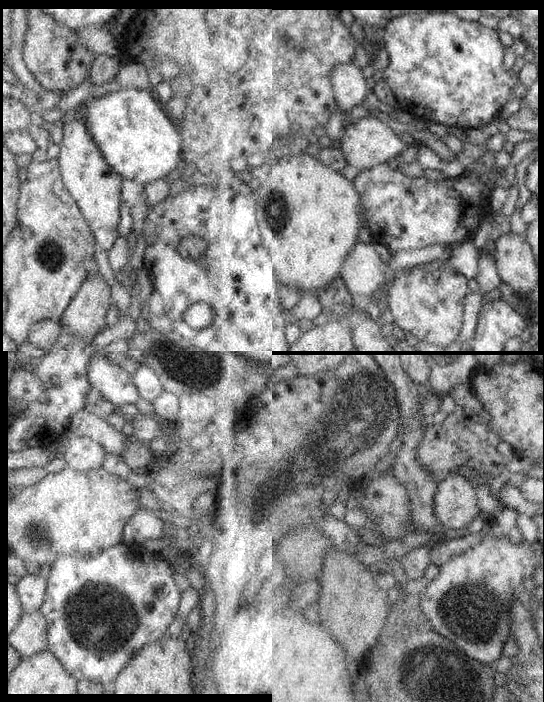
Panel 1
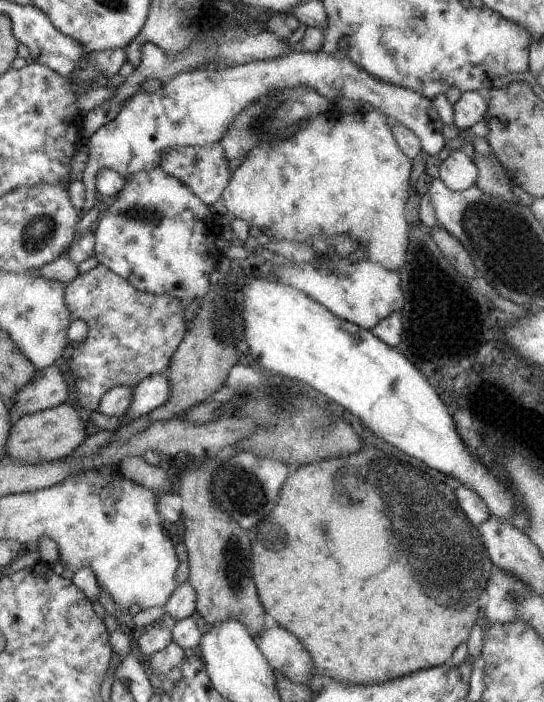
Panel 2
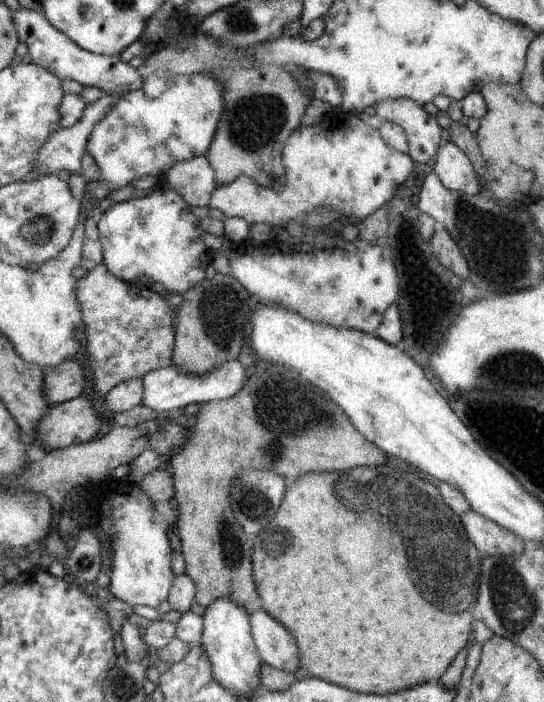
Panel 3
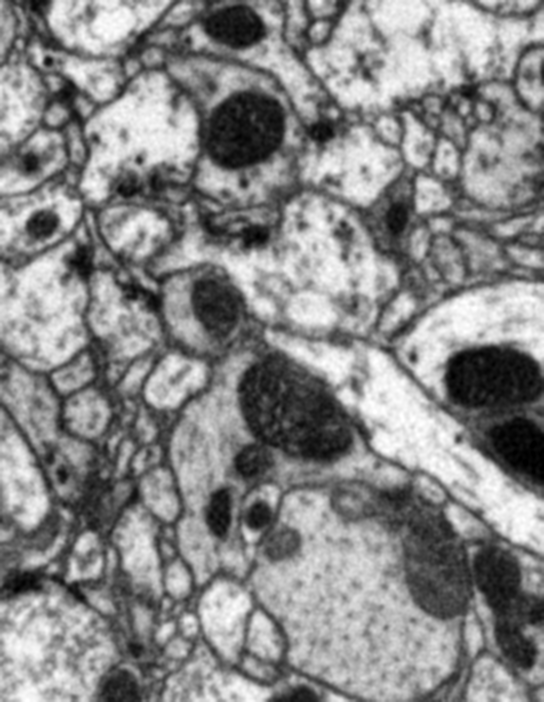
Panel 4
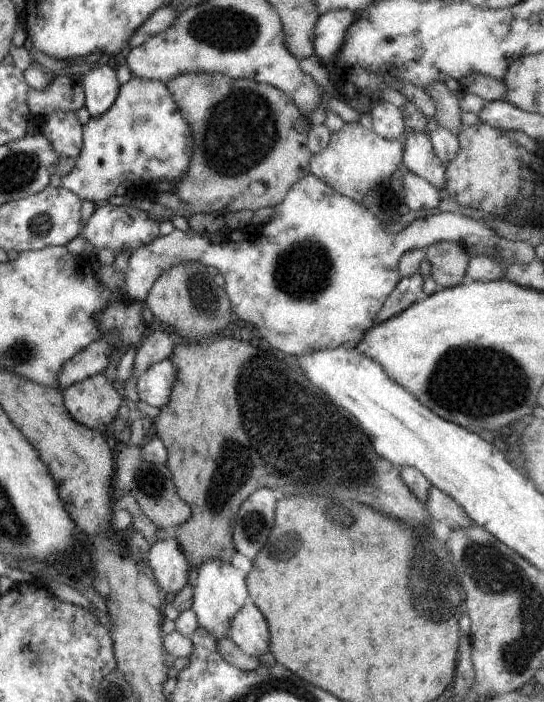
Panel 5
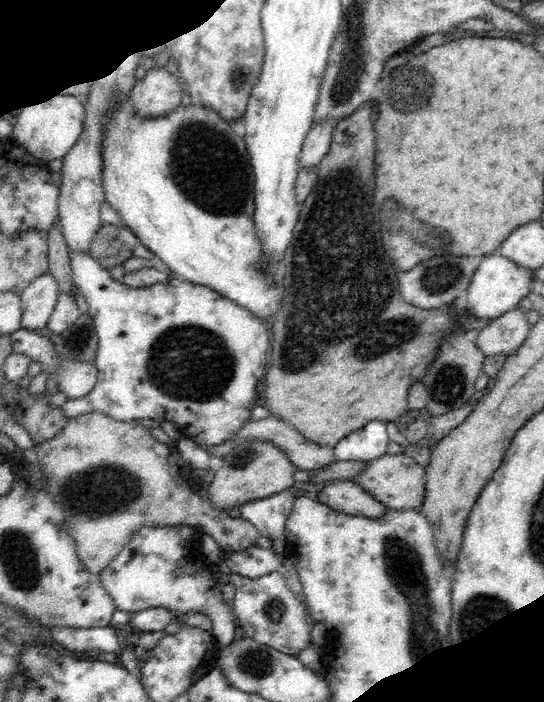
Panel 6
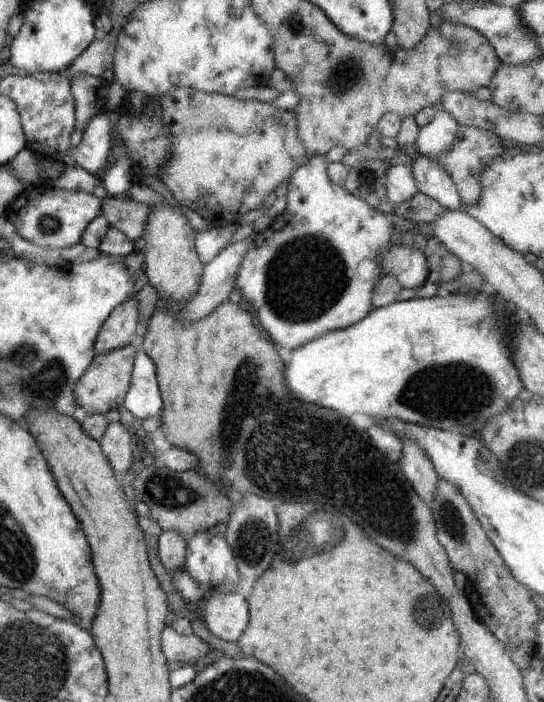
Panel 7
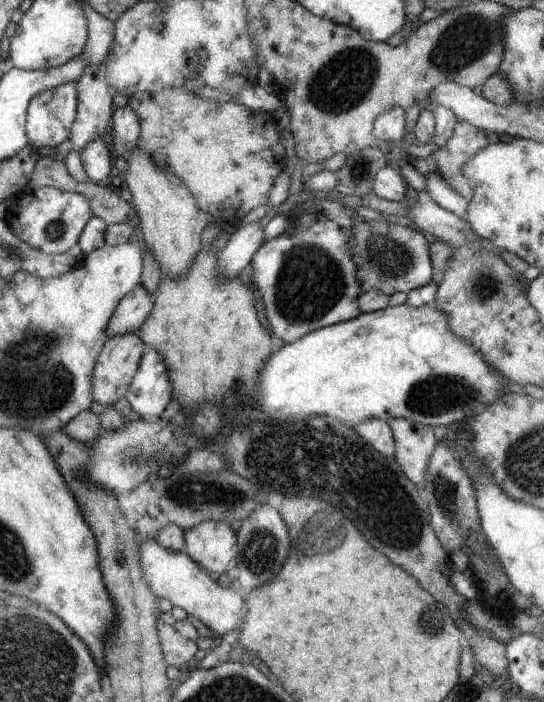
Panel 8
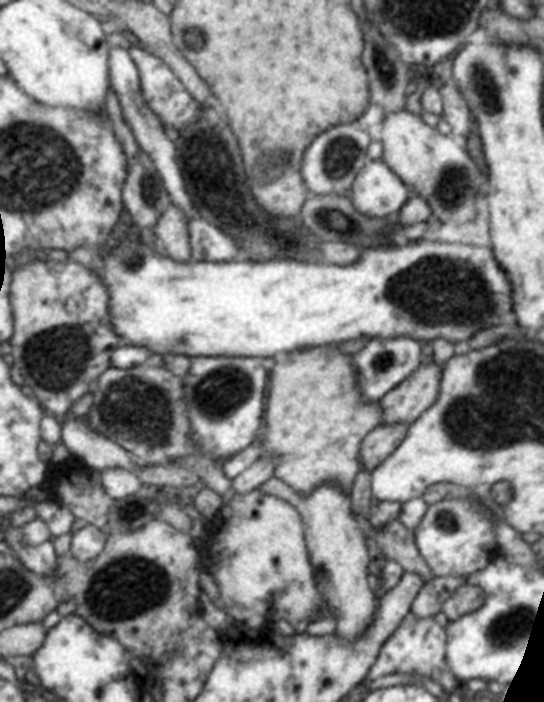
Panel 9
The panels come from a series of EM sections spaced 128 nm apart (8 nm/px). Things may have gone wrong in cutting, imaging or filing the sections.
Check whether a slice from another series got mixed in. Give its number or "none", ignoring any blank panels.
1

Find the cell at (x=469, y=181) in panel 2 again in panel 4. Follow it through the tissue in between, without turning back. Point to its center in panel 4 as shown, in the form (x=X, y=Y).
(x=445, y=163)

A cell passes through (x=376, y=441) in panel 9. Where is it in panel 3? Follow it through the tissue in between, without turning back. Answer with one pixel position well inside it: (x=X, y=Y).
(x=64, y=381)

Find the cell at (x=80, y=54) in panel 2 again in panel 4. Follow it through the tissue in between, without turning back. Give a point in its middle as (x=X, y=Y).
(x=102, y=79)

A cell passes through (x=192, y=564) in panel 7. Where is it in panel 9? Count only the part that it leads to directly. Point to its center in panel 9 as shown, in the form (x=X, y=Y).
(x=376, y=190)

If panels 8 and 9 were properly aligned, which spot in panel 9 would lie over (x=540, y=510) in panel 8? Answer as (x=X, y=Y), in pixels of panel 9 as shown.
(x=61, y=122)

